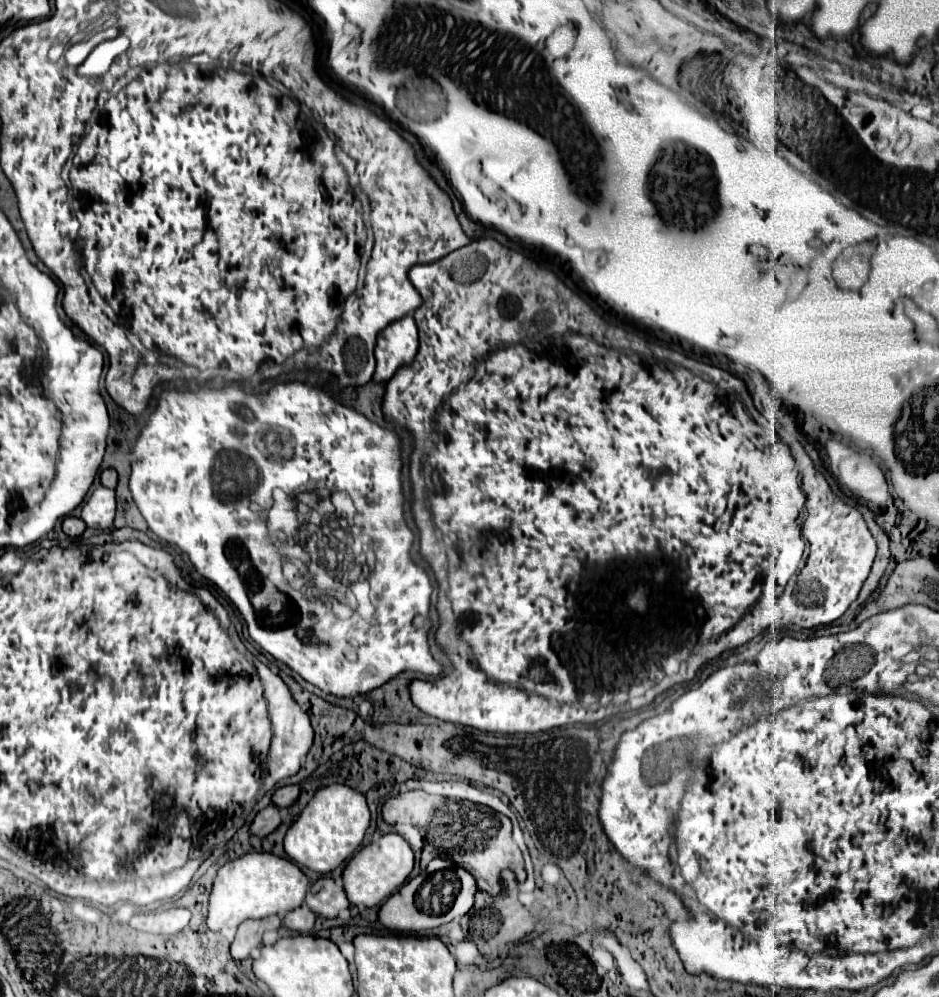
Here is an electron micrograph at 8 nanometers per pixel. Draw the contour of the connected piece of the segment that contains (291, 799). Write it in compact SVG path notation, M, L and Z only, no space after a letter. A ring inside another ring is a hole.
M284 786L284 788L278 788L276 794L274 794L274 798L272 798L272 802L276 806L280 806L280 808L288 808L288 806L292 806L298 800L300 792L302 792L300 786Z

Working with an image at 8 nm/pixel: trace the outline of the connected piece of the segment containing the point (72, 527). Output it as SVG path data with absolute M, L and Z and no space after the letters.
M68 516L62 524L62 530L68 534L68 536L80 536L84 532L86 524L80 520L80 518L74 518L74 516Z

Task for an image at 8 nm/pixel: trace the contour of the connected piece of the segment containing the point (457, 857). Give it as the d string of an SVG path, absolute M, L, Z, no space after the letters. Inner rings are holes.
M422 790L402 792L396 798L388 798L382 816L388 824L416 824L424 838L422 866L426 866L432 858L442 856L450 858L454 864L466 868L474 878L480 890L490 896L500 894L500 872L512 870L518 882L526 880L524 860L518 846L512 842L512 824L510 818L490 810L488 806L474 804L468 800L450 800L442 796L432 796Z

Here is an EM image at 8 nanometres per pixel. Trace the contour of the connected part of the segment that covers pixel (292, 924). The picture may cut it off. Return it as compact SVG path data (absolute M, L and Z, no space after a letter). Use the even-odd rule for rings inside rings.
M300 906L292 912L288 912L282 920L282 924L288 928L288 930L294 930L294 932L312 932L314 930L314 912L308 908L308 906Z

